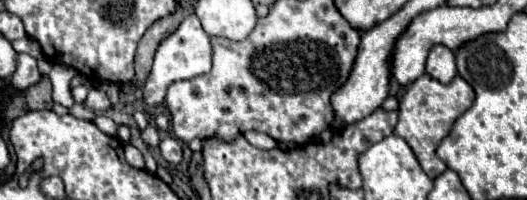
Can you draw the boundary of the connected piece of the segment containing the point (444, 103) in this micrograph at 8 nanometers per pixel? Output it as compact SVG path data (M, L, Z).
M423 74L409 86L403 100L399 102L399 122L395 126L395 134L401 136L411 146L421 168L429 178L437 178L441 172L447 170L445 162L437 158L437 146L441 144L443 138L449 136L455 120L471 108L473 100L475 92L461 76L453 78L451 84L441 84L429 74Z

